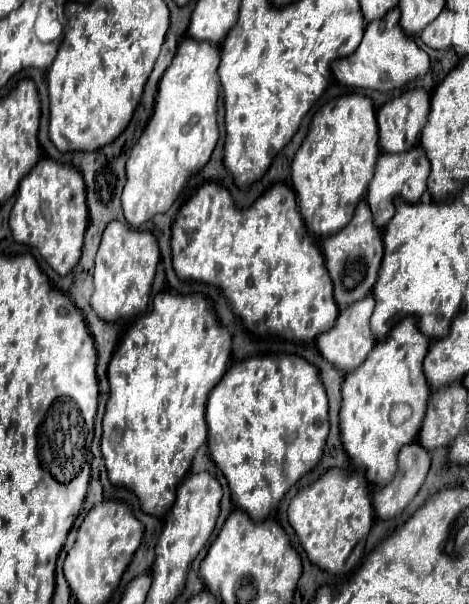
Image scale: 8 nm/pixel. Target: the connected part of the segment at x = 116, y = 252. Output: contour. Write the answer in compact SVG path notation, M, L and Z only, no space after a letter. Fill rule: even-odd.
M112 220L104 234L96 254L94 268L94 294L92 294L92 310L108 322L118 318L132 318L148 308L150 288L156 274L156 266L160 260L158 242L152 232L134 230L118 220Z

